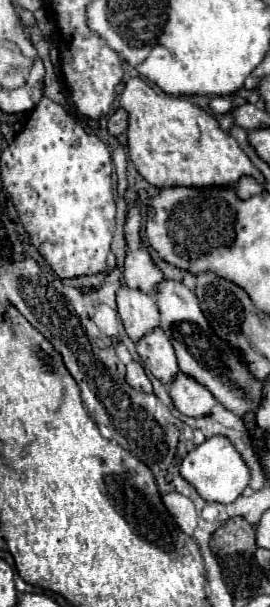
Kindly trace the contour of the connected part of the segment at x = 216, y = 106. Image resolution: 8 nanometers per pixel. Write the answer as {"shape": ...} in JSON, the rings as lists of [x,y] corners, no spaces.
{"shape":[[[212,97],[210,99],[210,109],[214,115],[224,115],[232,109],[232,101],[228,97]]]}

